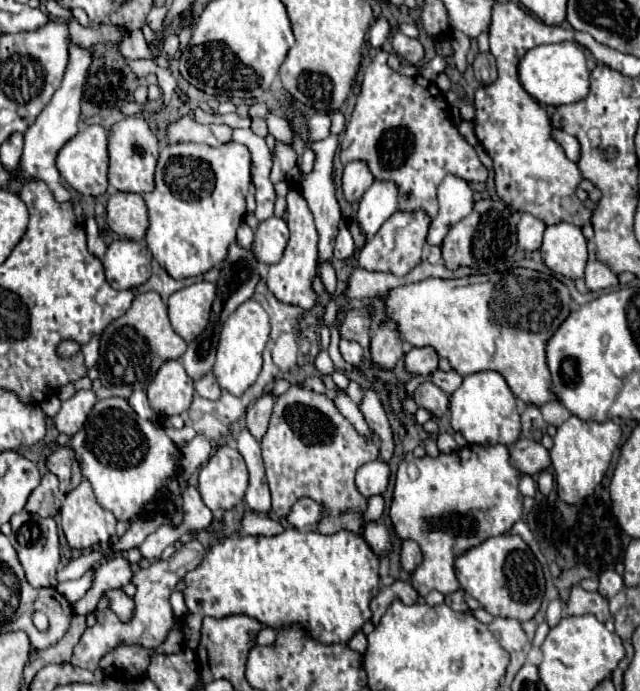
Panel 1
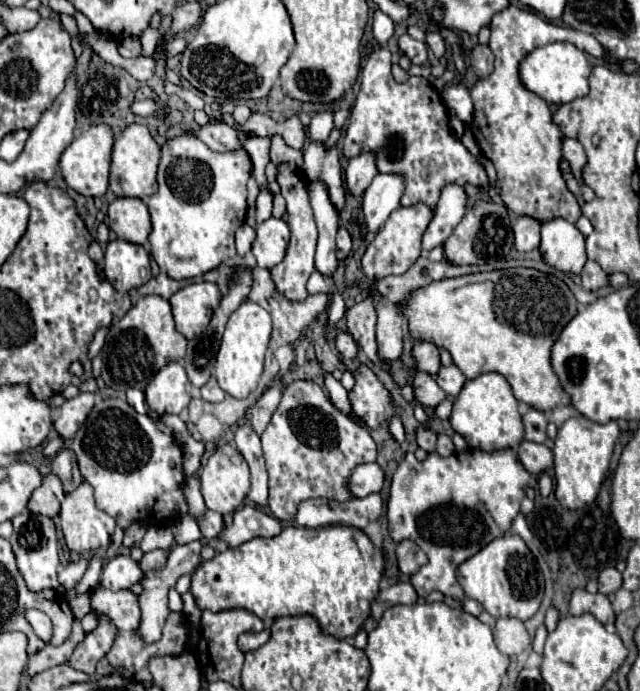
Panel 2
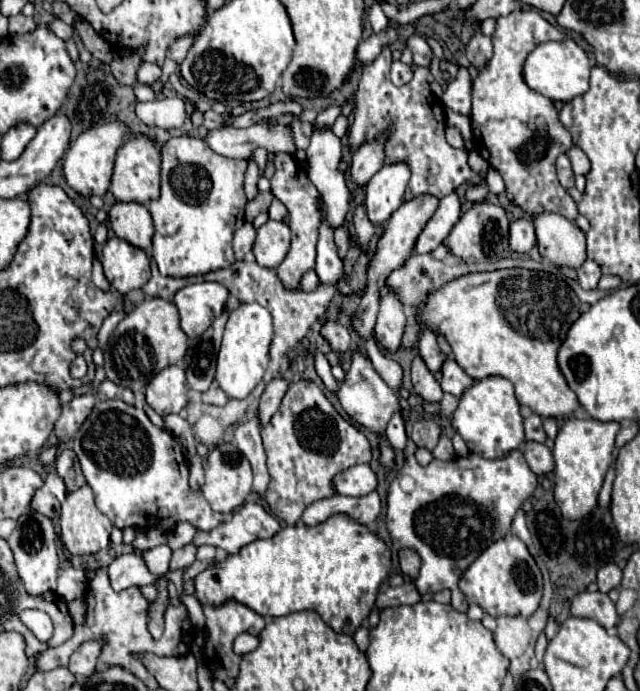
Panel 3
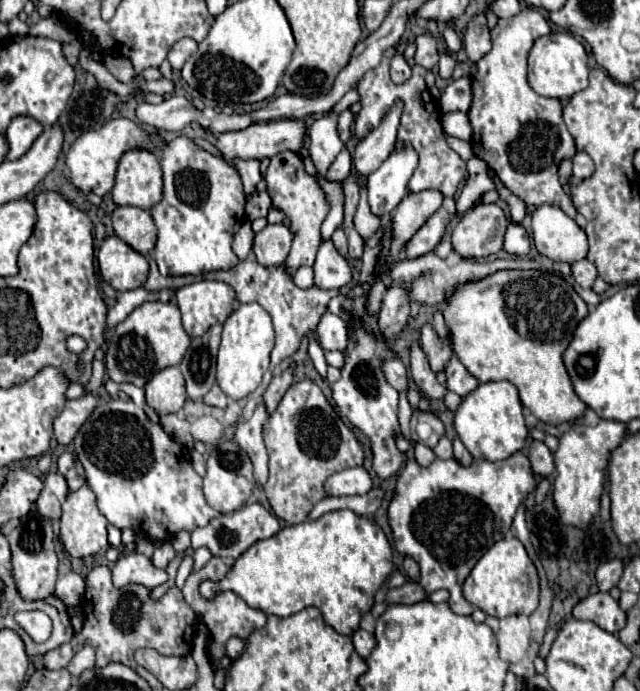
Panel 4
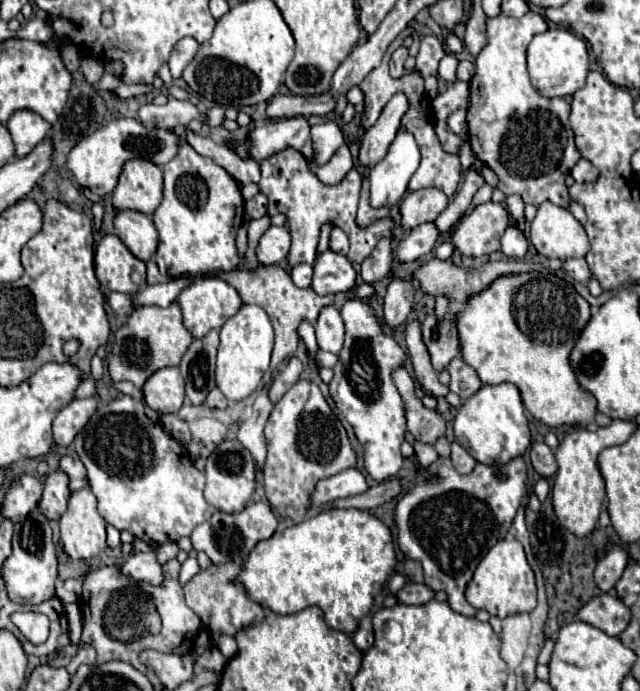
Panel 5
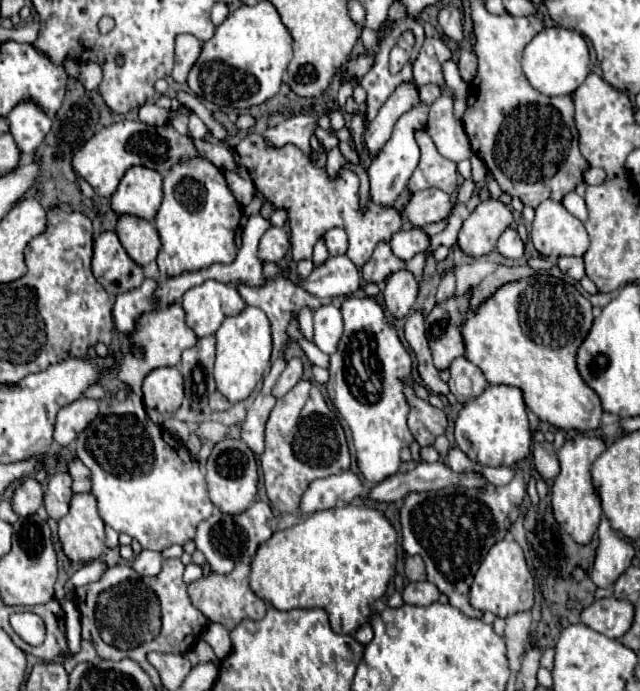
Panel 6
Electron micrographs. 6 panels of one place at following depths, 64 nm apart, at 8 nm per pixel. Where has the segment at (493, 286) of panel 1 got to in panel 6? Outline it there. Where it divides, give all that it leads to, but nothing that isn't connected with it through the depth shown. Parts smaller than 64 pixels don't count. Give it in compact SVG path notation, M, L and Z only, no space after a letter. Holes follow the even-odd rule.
M534 274L516 282L502 284L480 308L462 324L466 358L476 364L488 384L510 384L524 392L526 408L542 422L562 430L594 430L600 424L600 398L592 388L584 388L584 380L576 370L576 350L592 326L592 304L570 284L550 274Z

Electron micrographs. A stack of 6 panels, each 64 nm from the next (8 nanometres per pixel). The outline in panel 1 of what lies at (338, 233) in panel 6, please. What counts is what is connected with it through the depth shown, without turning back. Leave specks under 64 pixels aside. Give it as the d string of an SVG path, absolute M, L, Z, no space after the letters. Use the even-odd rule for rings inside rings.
M340 228L338 236L336 236L336 246L334 246L334 258L338 260L346 260L354 254L354 240L348 232L348 228Z

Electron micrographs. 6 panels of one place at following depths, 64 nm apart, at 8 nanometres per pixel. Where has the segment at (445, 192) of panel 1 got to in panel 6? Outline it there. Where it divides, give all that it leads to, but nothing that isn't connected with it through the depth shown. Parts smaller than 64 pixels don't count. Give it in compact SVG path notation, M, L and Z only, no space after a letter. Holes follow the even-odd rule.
M410 228L406 232L396 232L390 238L392 252L400 260L410 260L420 252L426 252L430 246L430 236L422 228Z

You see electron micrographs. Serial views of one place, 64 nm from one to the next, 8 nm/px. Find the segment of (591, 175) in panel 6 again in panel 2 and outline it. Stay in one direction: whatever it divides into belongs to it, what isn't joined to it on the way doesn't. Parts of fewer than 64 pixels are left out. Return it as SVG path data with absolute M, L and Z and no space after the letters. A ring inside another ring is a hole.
M564 138L562 140L562 150L564 150L564 158L570 162L570 168L572 168L574 176L578 178L582 166L586 164L586 154L584 154L582 144L574 138Z

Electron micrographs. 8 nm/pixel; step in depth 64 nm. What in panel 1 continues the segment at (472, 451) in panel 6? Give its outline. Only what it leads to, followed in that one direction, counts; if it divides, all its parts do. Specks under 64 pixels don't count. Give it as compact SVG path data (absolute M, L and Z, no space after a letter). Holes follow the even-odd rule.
M484 370L466 376L460 388L450 394L448 410L454 432L460 432L470 444L512 446L520 438L520 414L516 412L516 396L498 372Z

